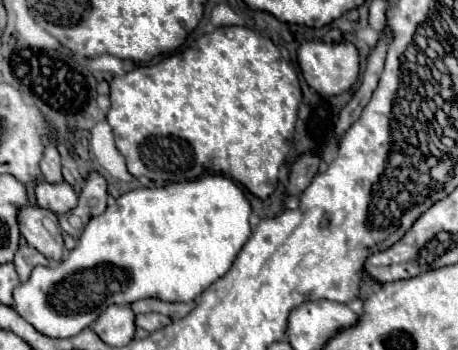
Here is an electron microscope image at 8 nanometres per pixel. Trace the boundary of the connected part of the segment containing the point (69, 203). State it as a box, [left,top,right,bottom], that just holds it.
[35,182,77,216]

